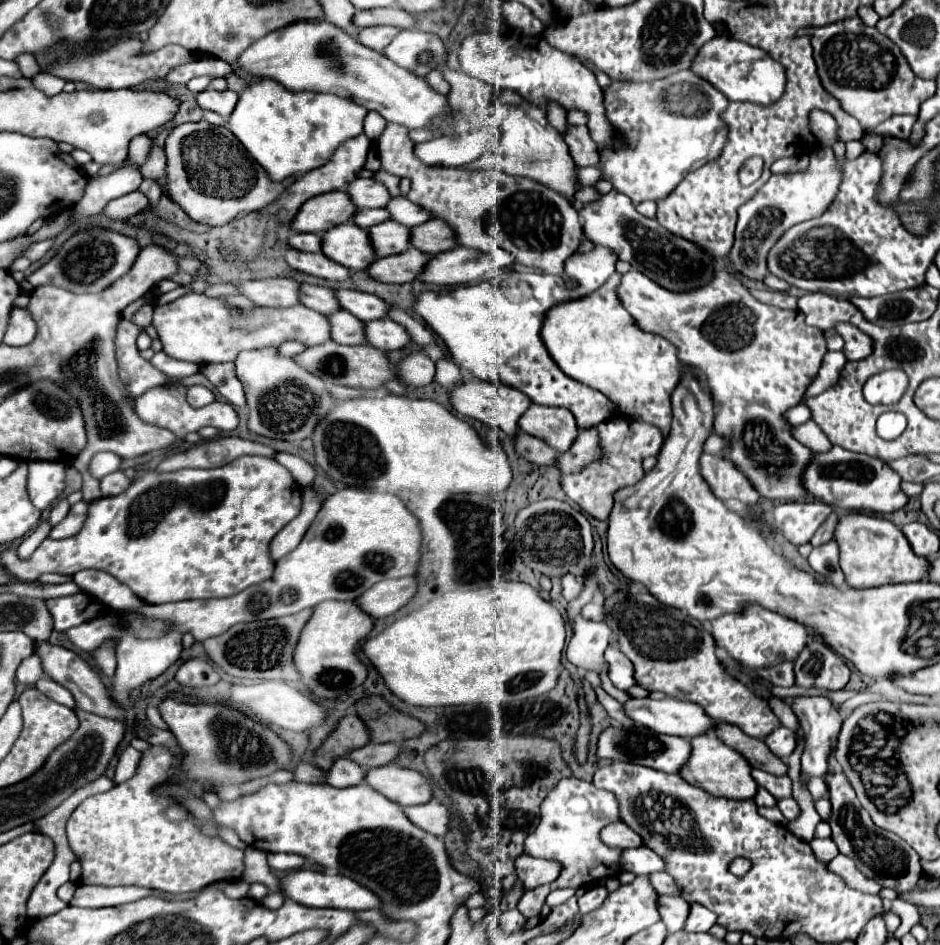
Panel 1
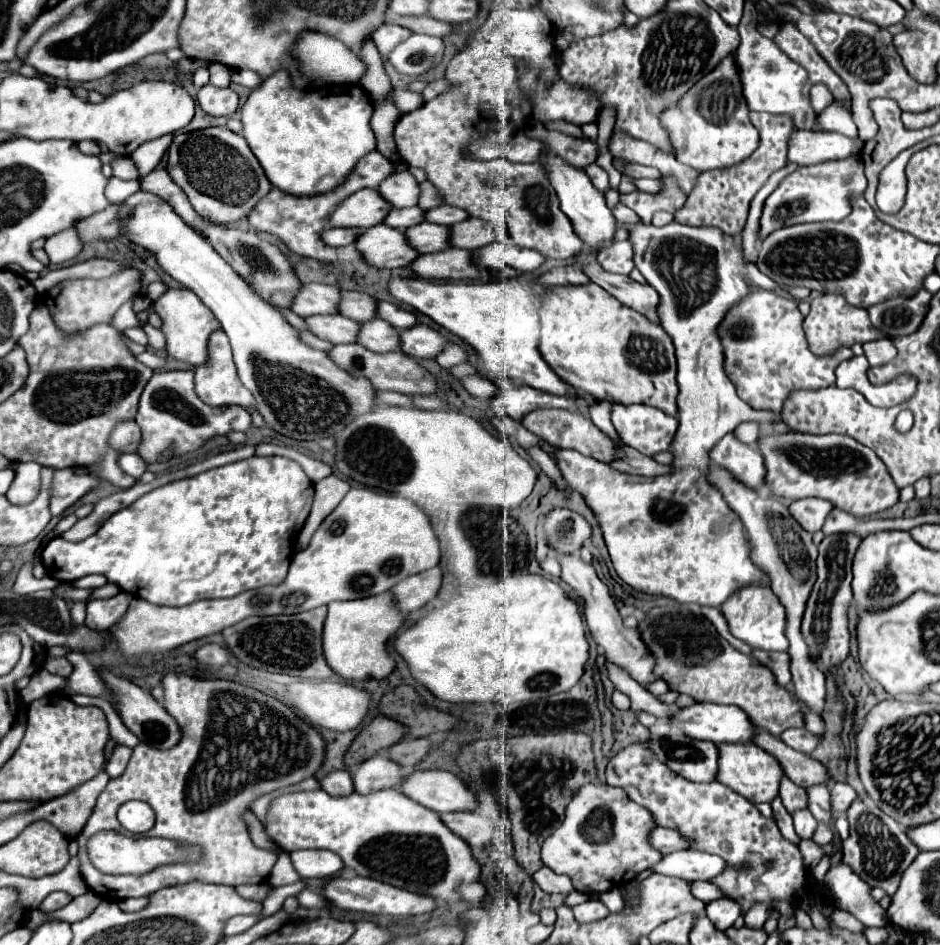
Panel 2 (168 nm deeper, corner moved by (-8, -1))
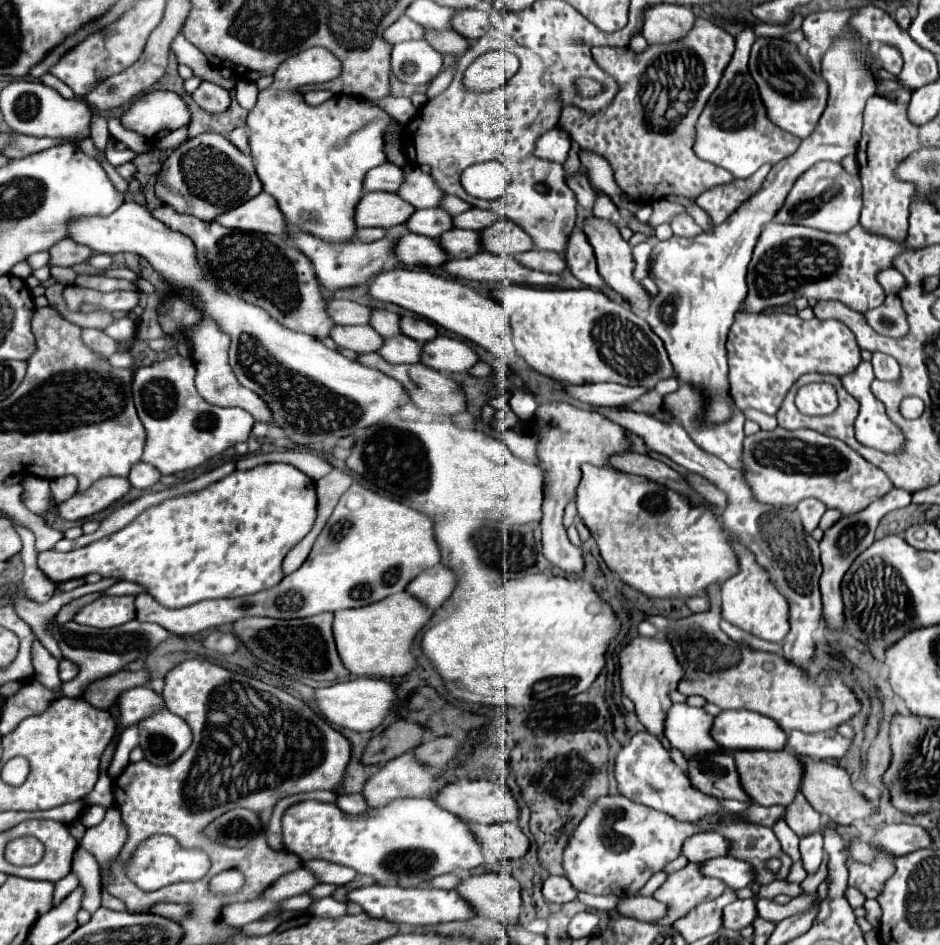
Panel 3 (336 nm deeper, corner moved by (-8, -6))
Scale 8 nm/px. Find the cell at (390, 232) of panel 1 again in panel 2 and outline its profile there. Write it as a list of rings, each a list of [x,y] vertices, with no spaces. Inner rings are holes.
[[[416,224],[404,230],[406,240],[410,242],[410,246],[418,252],[418,254],[428,254],[428,252],[438,252],[448,248],[446,242],[446,234],[448,234],[448,226],[440,226],[440,224]]]

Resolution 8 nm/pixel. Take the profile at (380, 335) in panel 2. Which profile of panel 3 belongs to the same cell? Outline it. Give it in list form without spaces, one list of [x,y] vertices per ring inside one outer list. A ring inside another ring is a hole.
[[[396,335],[394,339],[384,341],[378,351],[388,363],[420,363],[422,345],[406,335]]]

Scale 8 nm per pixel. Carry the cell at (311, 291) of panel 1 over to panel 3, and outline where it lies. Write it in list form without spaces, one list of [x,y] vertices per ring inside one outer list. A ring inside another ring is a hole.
[[[384,309],[372,311],[370,325],[372,325],[384,339],[390,339],[390,337],[402,333],[402,331],[400,331],[400,315],[390,313],[390,311],[384,311]]]

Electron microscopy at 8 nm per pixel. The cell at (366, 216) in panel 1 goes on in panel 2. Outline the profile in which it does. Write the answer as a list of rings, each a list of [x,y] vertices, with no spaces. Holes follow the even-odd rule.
[[[414,206],[414,208],[402,208],[402,210],[392,208],[388,212],[388,216],[384,218],[384,224],[392,226],[392,228],[398,228],[398,230],[406,230],[408,226],[420,224],[422,222],[422,214],[424,214],[424,210],[420,210],[418,206]]]

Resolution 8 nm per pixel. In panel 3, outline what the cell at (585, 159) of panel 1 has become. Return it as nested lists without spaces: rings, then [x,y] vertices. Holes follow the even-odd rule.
[[[596,191],[596,205],[594,205],[594,215],[598,219],[604,219],[604,221],[610,221],[614,225],[622,225],[622,217],[616,209],[616,205],[612,203],[612,199],[600,191]]]

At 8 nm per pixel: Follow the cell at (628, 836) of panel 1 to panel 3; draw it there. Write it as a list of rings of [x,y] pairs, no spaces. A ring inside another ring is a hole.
[[[720,833],[694,835],[684,843],[682,855],[688,857],[688,861],[708,861],[712,857],[728,855],[730,847],[732,847],[732,843]]]

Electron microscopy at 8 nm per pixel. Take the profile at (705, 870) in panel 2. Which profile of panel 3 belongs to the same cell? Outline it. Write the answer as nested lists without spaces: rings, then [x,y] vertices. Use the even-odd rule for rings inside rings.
[[[718,857],[702,863],[702,873],[722,879],[728,887],[742,889],[754,881],[754,869],[750,863],[736,857]]]

